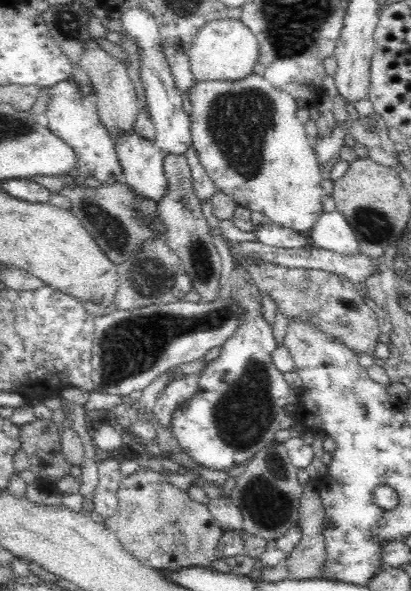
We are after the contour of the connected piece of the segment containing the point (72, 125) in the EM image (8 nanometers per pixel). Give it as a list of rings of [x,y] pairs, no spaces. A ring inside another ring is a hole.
[[[68,78],[50,87],[50,100],[44,114],[49,122],[47,127],[73,148],[80,175],[92,176],[100,184],[114,184],[116,180],[123,178],[123,170],[115,149],[115,139],[110,136],[99,119],[96,101],[86,97],[75,81]]]

